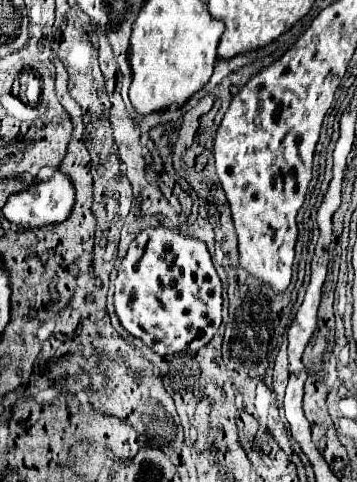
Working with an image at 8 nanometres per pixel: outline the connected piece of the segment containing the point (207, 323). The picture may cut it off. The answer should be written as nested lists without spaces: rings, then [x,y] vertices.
[[[149,228],[137,234],[117,270],[115,312],[129,334],[141,338],[145,346],[161,356],[181,350],[201,350],[215,336],[221,324],[221,280],[211,264],[207,244],[167,228]]]

